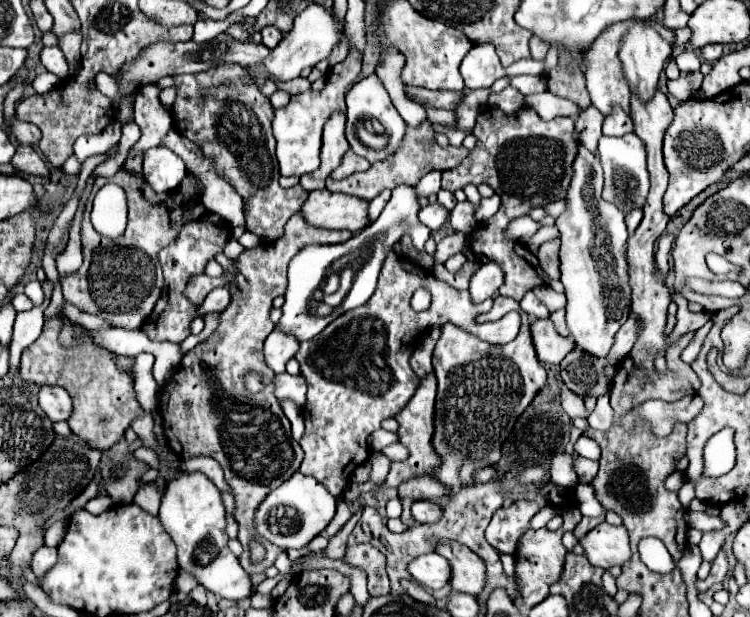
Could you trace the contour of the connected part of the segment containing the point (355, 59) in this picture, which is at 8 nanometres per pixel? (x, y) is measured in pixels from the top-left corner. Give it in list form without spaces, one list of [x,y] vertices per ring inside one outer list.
[[[350,50],[346,60],[336,64],[328,72],[328,80],[322,92],[302,92],[292,96],[290,104],[284,108],[278,108],[274,112],[274,138],[278,142],[276,146],[276,156],[280,164],[280,174],[282,176],[304,176],[314,172],[320,166],[320,144],[322,144],[322,128],[328,116],[332,116],[334,110],[346,110],[344,104],[344,94],[348,88],[358,80],[362,66],[362,54],[358,50]]]

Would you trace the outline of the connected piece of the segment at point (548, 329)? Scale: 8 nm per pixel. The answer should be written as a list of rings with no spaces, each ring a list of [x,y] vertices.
[[[536,320],[530,328],[540,362],[558,366],[574,350],[574,340],[560,336],[554,330],[552,320]]]

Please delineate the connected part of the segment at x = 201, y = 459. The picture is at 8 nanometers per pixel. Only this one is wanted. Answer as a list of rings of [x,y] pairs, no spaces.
[[[194,456],[194,458],[188,458],[188,460],[182,460],[180,462],[180,470],[198,470],[202,474],[206,474],[212,482],[216,482],[216,486],[222,490],[222,492],[228,492],[232,494],[232,488],[228,486],[228,482],[224,480],[224,472],[220,468],[220,464],[212,458],[206,458],[206,456]]]

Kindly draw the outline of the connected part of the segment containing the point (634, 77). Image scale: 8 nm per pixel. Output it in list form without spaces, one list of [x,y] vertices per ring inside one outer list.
[[[638,20],[630,26],[630,32],[624,36],[624,42],[620,48],[620,62],[622,62],[622,72],[630,86],[630,92],[636,94],[642,102],[646,102],[654,96],[660,70],[664,70],[670,54],[672,54],[672,46],[666,40],[662,40],[656,30],[652,30],[650,26],[646,26]]]

